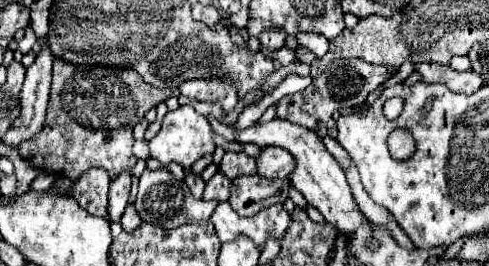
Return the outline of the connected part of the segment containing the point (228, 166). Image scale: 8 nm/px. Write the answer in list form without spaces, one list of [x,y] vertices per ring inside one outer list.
[[[227,151],[219,163],[219,171],[233,181],[239,175],[255,175],[255,159],[247,157],[245,153],[231,153]]]

